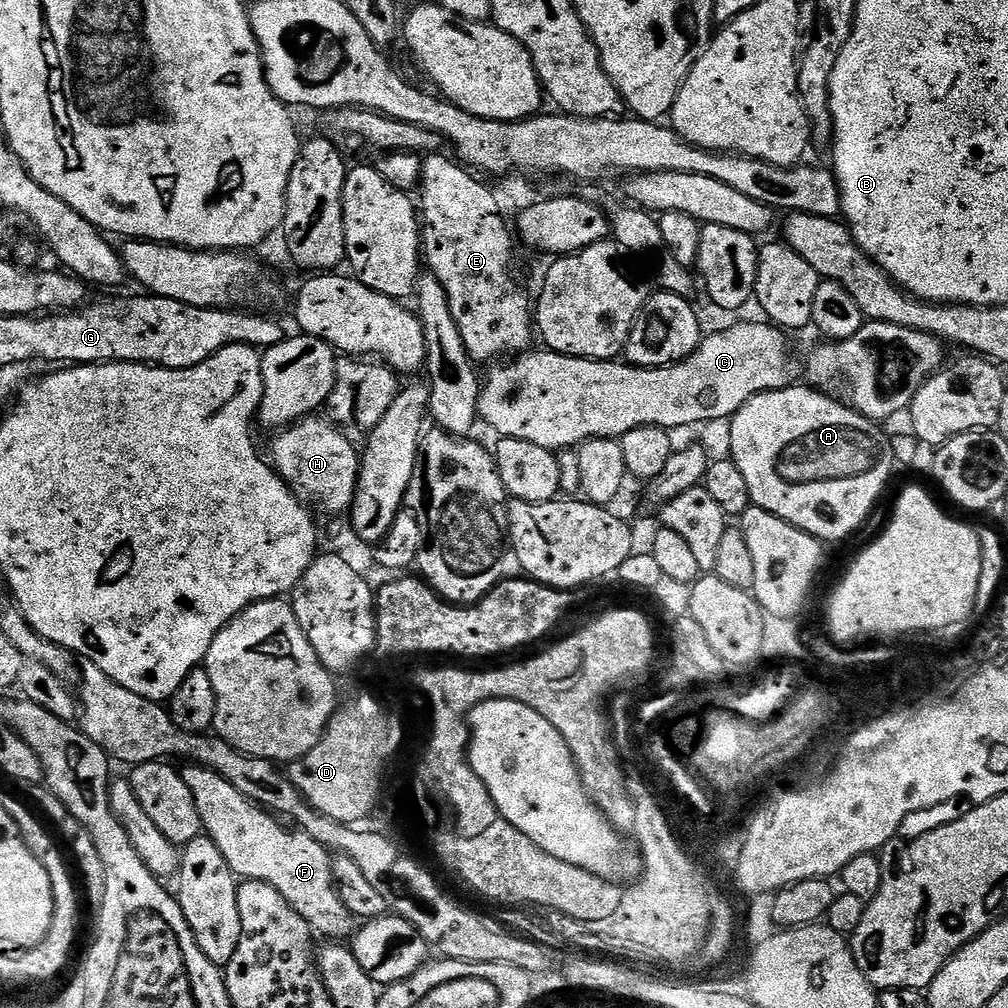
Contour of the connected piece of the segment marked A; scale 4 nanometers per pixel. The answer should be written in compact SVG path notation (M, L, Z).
M793 386L790 388L780 388L776 392L763 392L754 398L750 398L742 407L736 411L736 415L731 417L730 425L732 429L728 432L728 444L732 447L730 459L742 470L742 478L746 478L746 486L750 489L750 498L755 507L766 510L778 518L782 518L787 524L792 524L796 528L801 528L803 532L809 532L821 542L827 540L844 540L851 532L856 532L864 524L864 519L872 512L872 507L876 504L876 499L884 492L884 487L888 484L888 479L892 476L894 461L892 456L891 439L889 433L884 433L879 423L875 420L868 420L857 412L855 408L831 395L825 394L811 386Z

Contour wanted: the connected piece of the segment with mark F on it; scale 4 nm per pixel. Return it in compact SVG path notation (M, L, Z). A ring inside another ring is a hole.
M199 766L185 769L182 775L194 794L201 829L217 844L234 876L261 880L274 886L274 890L278 890L278 894L282 894L282 898L302 914L317 937L325 936L323 939L328 942L351 937L354 917L336 888L335 874L332 873L333 853L314 842L310 834L285 826L271 812L252 803L214 770Z

